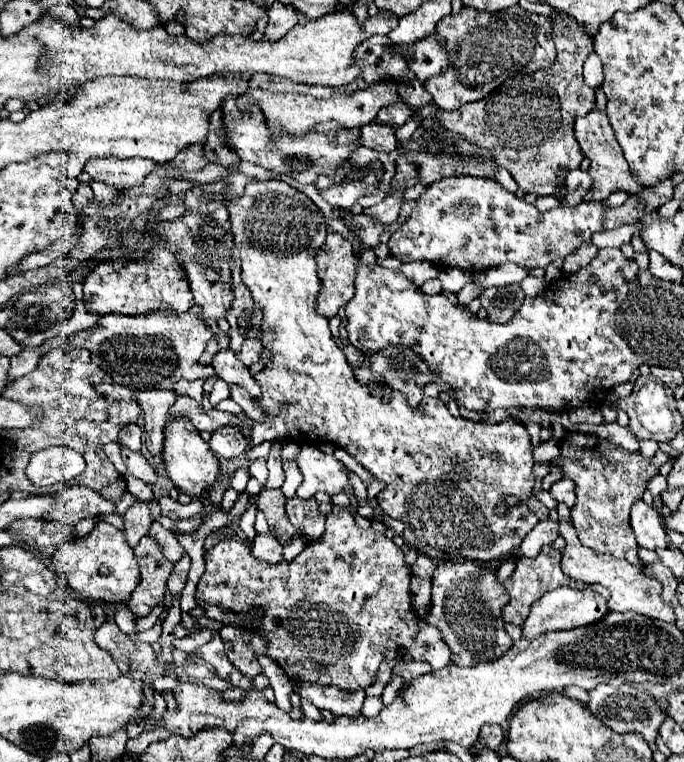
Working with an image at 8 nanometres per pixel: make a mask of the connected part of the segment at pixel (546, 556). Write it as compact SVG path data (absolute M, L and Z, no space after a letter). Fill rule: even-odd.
M544 546L536 558L524 558L524 556L518 558L516 570L512 572L512 576L508 576L504 580L504 586L510 592L510 604L504 608L504 622L522 626L524 620L528 618L532 602L536 602L540 596L544 596L552 588L566 586L570 582L568 576L560 570L560 556L562 556L562 550L554 550L552 546Z

